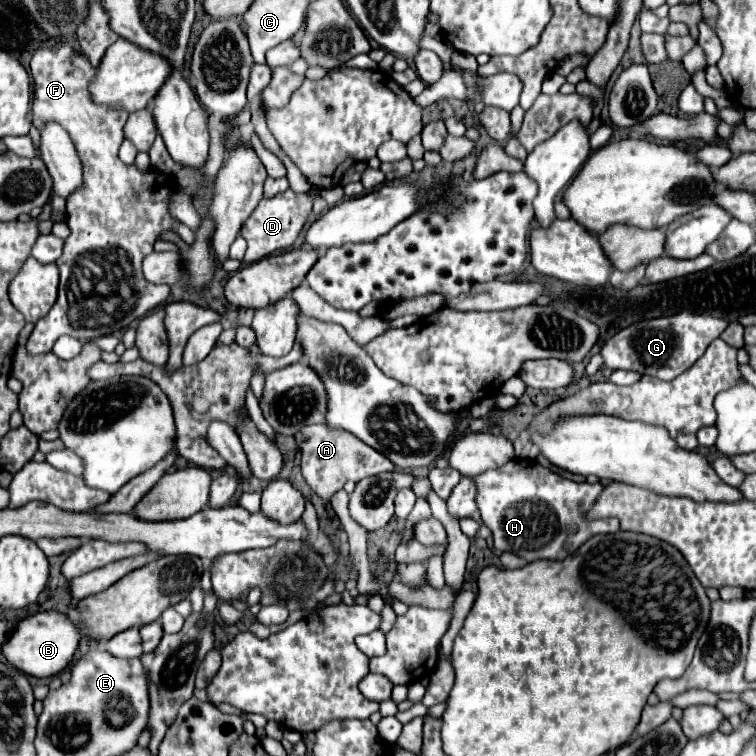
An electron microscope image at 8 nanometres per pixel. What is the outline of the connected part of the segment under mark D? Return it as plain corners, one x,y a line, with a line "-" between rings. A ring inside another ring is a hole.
312,186
310,192
304,194
296,194
294,190
286,190
284,194
276,194
270,200
260,200
258,208
252,212
252,216
244,222
240,234
246,238
248,242
248,250
244,256
244,264
252,264
258,262
270,254
276,254
280,250
286,250
294,244
294,240
298,238
304,222
308,220
310,212
312,212
312,194
320,192
320,188

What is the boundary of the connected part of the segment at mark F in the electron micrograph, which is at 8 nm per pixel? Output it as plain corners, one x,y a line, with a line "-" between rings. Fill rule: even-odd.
68,44
56,50
38,50
30,60
30,76
34,82
34,100
32,100
34,126
42,128
48,120
64,126
64,130
70,134
72,142
76,144
76,150
84,166
84,188
80,188
80,192
74,192
68,198
66,224
70,226
72,234
66,238
64,254
56,262
60,268
58,300
52,306
52,310
36,324
26,344
30,354
46,354
52,350
54,342
64,334
74,336
80,342
88,342
106,334
116,334
132,326
146,312
154,310
170,296
170,286
146,282
142,274
142,260
154,252
154,242
160,240
160,234
172,230
176,224
176,218
170,214
170,198
176,190
176,178
152,168
140,170
136,164
124,164
118,158
118,148
120,148
118,144
122,144
124,140
122,128
126,124
128,112
110,110
92,104
88,96
88,80
92,80
94,68
82,52
76,52

